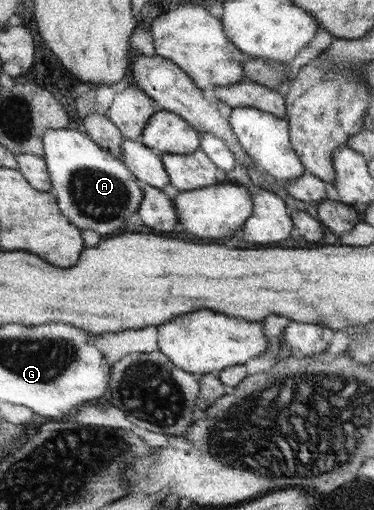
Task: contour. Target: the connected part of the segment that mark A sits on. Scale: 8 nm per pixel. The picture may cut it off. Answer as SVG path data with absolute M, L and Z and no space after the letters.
M68 128L46 130L43 143L43 159L33 154L16 156L17 170L22 171L30 185L43 192L51 192L62 213L81 230L95 230L103 238L121 230L123 222L137 212L145 198L145 193L137 186L134 173L83 129L81 132Z

